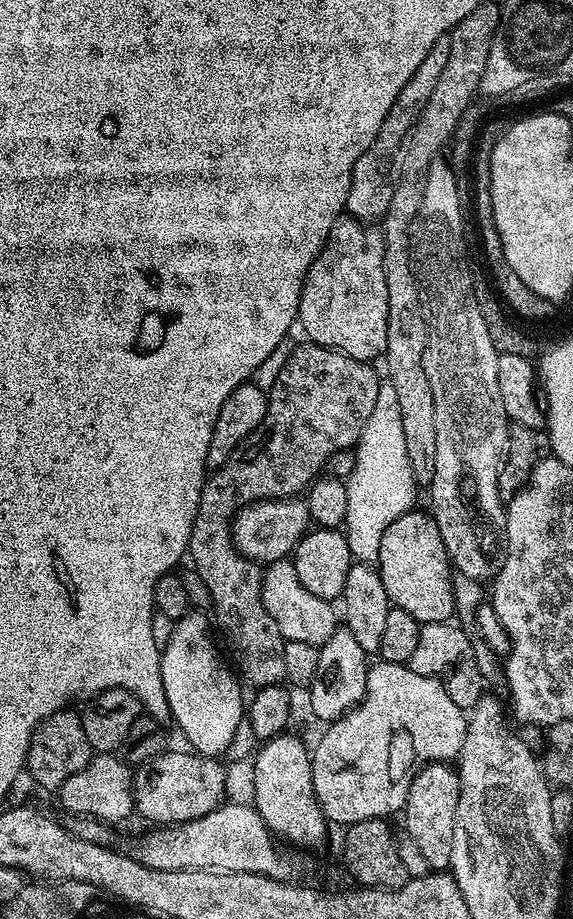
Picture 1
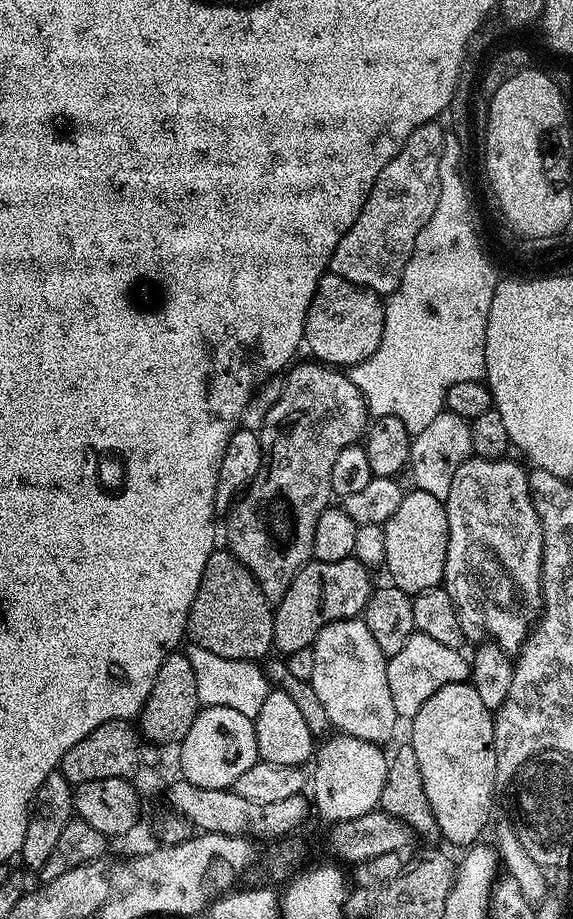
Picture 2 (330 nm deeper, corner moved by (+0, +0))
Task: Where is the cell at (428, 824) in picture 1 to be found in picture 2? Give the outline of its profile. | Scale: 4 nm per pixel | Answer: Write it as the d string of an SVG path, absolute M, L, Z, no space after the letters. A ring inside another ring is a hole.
M471 682L463 684L451 684L450 686L442 686L442 690L438 690L438 694L426 698L426 703L422 705L422 710L418 710L416 716L411 717L412 737L410 743L414 750L414 755L418 758L418 766L422 770L422 786L426 790L426 798L430 801L430 810L434 810L434 818L438 818L438 830L441 837L445 841L449 840L452 844L464 844L463 846L472 846L481 839L480 836L484 832L484 827L488 824L488 819L492 816L492 795L496 792L498 781L496 778L496 755L494 754L494 712L493 709L486 706L486 702L482 702L478 690Z

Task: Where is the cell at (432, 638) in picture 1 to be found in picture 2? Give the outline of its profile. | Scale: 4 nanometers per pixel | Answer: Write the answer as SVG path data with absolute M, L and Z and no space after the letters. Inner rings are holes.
M415 631L410 638L406 638L406 646L398 650L398 654L388 657L386 678L390 682L390 698L394 698L394 710L397 717L411 718L422 710L426 698L438 694L442 686L463 684L470 676L470 660L459 648L442 646L428 635Z

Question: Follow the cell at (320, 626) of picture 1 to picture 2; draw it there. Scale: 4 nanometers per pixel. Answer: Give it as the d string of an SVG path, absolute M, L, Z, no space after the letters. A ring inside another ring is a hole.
M364 619L330 622L320 631L311 650L314 654L311 684L326 710L331 727L345 736L383 745L384 740L395 734L398 717L394 698L390 698L390 682L386 678L388 657L378 650L378 642L374 642Z

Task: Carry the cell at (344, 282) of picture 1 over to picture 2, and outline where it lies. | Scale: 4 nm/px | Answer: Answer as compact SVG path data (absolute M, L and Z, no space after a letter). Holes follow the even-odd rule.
M325 274L318 282L310 310L306 314L306 348L325 366L351 366L368 360L382 342L384 305L385 301L369 288L360 288L346 278Z

